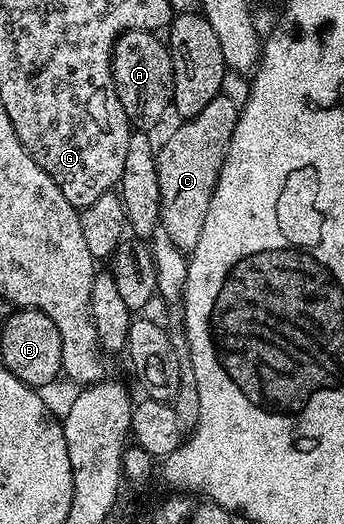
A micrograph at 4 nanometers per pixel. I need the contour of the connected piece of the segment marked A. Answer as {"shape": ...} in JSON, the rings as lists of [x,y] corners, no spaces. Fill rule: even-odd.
{"shape":[[[132,29],[118,37],[113,45],[113,82],[123,103],[130,126],[137,131],[153,131],[171,109],[173,100],[173,68],[169,46],[156,32]]]}

